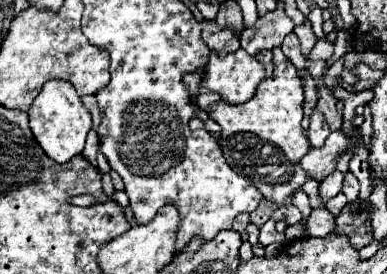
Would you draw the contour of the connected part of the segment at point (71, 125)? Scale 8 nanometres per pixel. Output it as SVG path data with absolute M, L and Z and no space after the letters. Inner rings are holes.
M47 81L41 93L35 97L31 109L27 111L33 137L41 145L41 149L57 163L67 163L71 157L79 155L85 147L85 137L91 131L91 113L81 103L73 85L65 81Z

